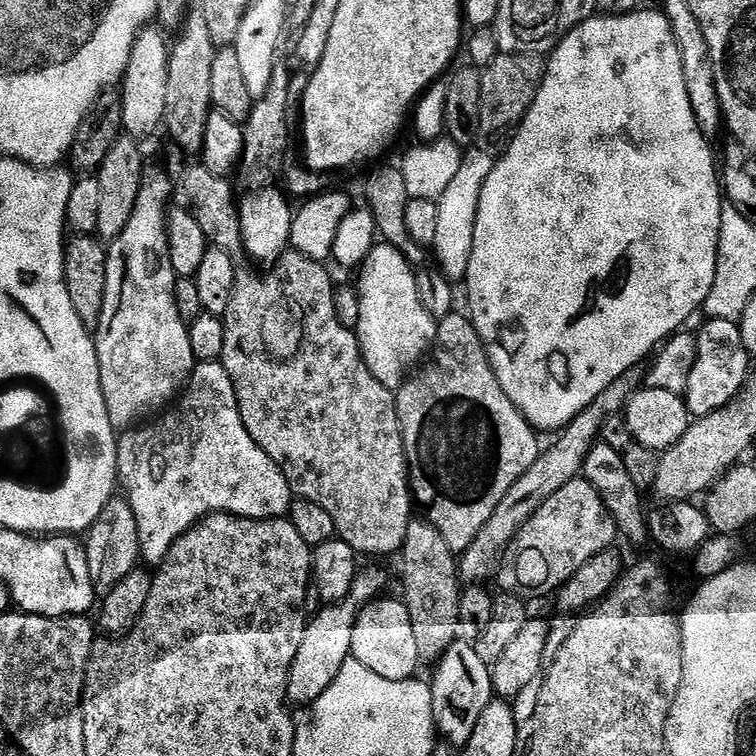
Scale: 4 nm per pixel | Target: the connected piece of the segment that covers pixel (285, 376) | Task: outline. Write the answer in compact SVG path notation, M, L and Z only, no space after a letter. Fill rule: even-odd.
M288 250L279 261L267 269L268 277L265 280L237 279L236 289L232 291L232 301L222 317L225 346L220 360L230 374L230 382L238 398L238 414L242 414L242 426L246 426L250 438L254 438L257 446L280 467L280 472L286 478L293 497L322 506L322 510L326 510L326 514L334 518L336 536L346 541L361 557L388 556L391 552L393 555L399 553L406 536L408 521L414 516L412 512L414 497L410 491L408 459L404 453L402 426L396 409L396 392L382 386L382 382L378 382L378 378L370 374L364 356L360 353L360 339L353 329L342 326L342 322L338 322L336 288L334 283L332 284L331 274L324 267L321 261L311 260L300 252Z

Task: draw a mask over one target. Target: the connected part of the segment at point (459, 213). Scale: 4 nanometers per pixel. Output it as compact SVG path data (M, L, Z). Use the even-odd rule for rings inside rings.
M475 146L469 147L460 157L458 174L450 186L440 195L436 205L437 225L431 251L436 251L439 271L443 272L453 282L463 281L468 275L470 266L470 250L474 250L474 222L478 214L478 202L482 194L482 186L486 178L490 178L490 170L494 163L493 157L487 156Z

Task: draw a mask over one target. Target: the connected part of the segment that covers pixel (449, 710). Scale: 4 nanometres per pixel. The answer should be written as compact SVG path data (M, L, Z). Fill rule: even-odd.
M456 640L440 653L435 661L436 673L430 679L432 690L432 723L435 731L445 736L453 749L459 750L466 742L470 742L470 734L474 734L474 726L478 726L478 718L482 718L482 710L491 704L494 693L491 684L489 665L478 658L475 647L466 641Z

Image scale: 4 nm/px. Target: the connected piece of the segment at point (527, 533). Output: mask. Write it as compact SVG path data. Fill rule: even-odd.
M586 479L571 480L566 482L566 486L550 494L550 498L546 498L539 510L520 527L518 534L504 550L504 557L500 559L500 567L494 577L495 583L500 583L500 592L512 592L521 598L555 593L584 562L600 551L611 549L614 544L612 539L617 539L617 536L616 523L608 515L598 490Z

